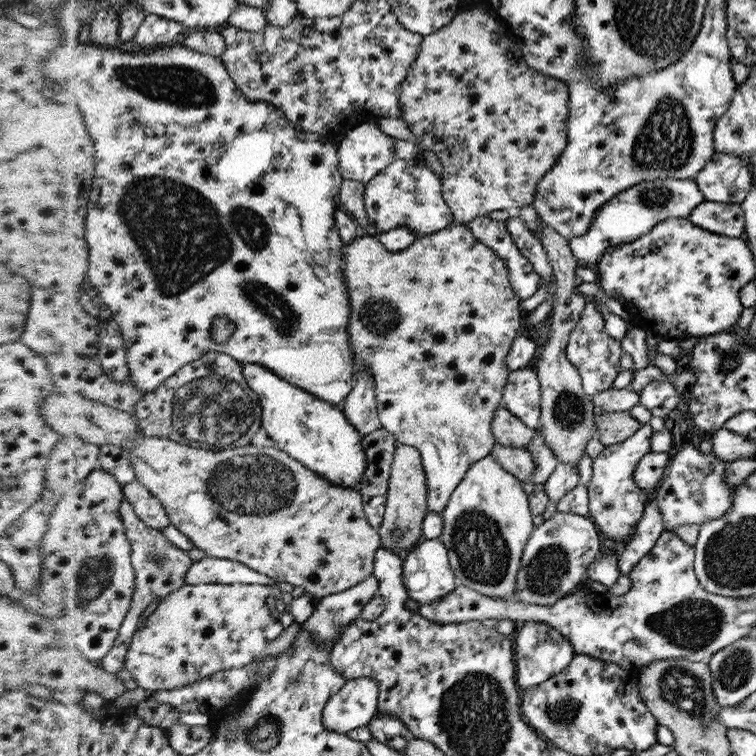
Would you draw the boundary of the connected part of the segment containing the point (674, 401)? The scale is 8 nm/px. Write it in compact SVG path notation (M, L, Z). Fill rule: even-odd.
M653 380L639 392L639 403L650 410L654 416L663 419L678 406L680 402L676 388L669 381Z

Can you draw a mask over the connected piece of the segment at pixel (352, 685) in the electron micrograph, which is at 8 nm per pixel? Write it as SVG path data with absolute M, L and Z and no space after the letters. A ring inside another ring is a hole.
M371 678L347 680L346 684L329 698L323 710L326 729L348 734L368 725L378 712L379 685Z

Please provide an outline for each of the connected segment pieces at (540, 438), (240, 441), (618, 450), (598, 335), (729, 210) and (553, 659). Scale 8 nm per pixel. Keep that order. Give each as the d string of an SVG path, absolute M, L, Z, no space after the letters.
M539 427L535 430L537 435L525 450L532 455L533 461L535 462L535 470L533 470L535 473L531 481L539 485L545 483L546 479L553 474L559 460L553 449L549 447L549 444L545 443L542 428Z
M210 352L204 358L182 368L178 376L166 380L153 393L148 393L137 406L135 415L139 418L139 430L144 436L172 439L186 446L222 452L254 444L254 434L263 427L264 409L261 396L249 385L249 380L245 377L244 364L232 358L230 354Z
M644 423L642 428L624 442L613 444L593 459L593 475L587 491L589 492L589 515L597 521L598 528L615 544L628 543L636 532L636 525L650 502L652 491L640 488L633 479L637 462L651 451L652 427Z
M588 299L576 327L569 335L568 346L565 350L568 359L576 365L581 375L581 383L585 384L586 392L590 393L590 396L612 387L616 376L621 371L619 362L624 352L621 341L608 336L604 328L605 320L602 313L596 308L593 300Z
M704 202L697 206L688 219L722 236L741 238L745 232L745 213L739 204Z
M543 622L522 623L517 626L516 636L518 684L522 688L536 687L537 684L545 683L546 680L565 671L576 658L576 651L569 639L562 636L556 628L552 628Z

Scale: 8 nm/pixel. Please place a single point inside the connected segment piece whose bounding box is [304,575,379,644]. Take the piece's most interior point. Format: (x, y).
(333, 611)

